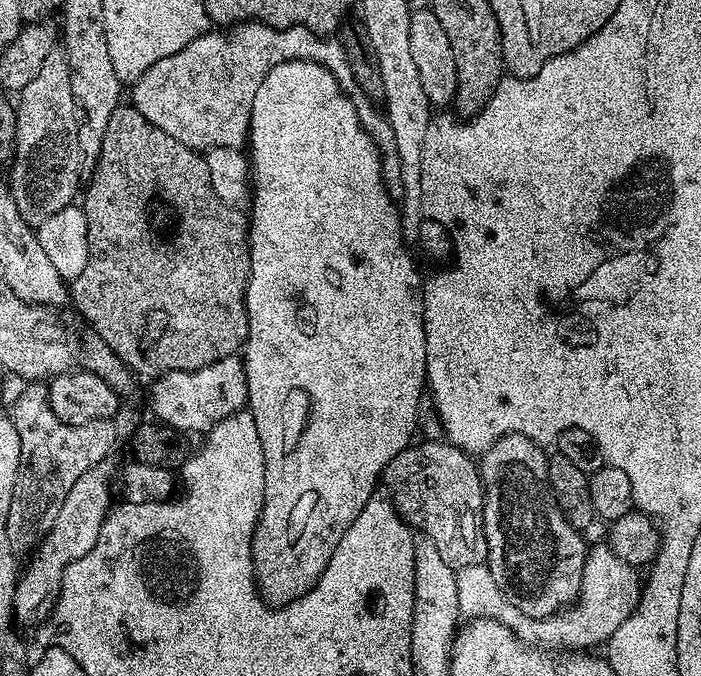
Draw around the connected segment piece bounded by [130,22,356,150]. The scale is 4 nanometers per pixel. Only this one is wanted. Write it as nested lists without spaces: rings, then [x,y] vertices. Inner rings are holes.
[[[245,22],[235,25],[234,30],[209,30],[203,36],[195,36],[190,43],[182,46],[182,50],[178,50],[178,54],[170,54],[170,58],[154,62],[154,66],[150,66],[150,70],[146,70],[131,85],[130,104],[138,110],[138,114],[142,114],[142,118],[146,118],[146,122],[158,126],[158,130],[166,130],[170,138],[182,142],[188,148],[243,149],[248,143],[250,110],[254,106],[254,94],[258,94],[262,78],[266,78],[266,74],[270,74],[274,66],[287,60],[314,60],[328,68],[341,86],[355,85],[356,79],[354,74],[350,74],[350,62],[346,62],[346,54],[339,39],[329,38],[316,32],[313,27],[302,24],[295,24],[289,28],[275,28],[269,24]]]

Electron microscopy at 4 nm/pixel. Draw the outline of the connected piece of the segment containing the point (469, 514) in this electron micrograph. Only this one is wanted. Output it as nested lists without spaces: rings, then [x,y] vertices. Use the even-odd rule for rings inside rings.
[[[439,439],[440,440],[428,440],[425,444],[413,442],[409,444],[407,448],[401,450],[386,466],[386,470],[382,477],[382,484],[383,487],[388,487],[386,496],[388,500],[391,501],[393,507],[396,508],[396,512],[400,515],[401,519],[413,529],[419,530],[419,528],[421,528],[421,530],[424,531],[421,533],[423,533],[426,539],[430,542],[434,542],[434,546],[438,546],[438,554],[442,554],[442,559],[446,561],[446,566],[450,566],[453,570],[463,570],[466,566],[484,564],[488,554],[486,538],[484,537],[484,487],[482,486],[482,478],[480,477],[480,469],[477,461],[473,459],[469,453],[448,443],[447,439]]]

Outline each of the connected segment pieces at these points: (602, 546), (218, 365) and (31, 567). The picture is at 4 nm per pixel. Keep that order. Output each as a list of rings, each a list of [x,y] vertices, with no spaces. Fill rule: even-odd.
[[[596,542],[588,549],[588,557],[584,563],[584,585],[580,587],[580,595],[571,605],[576,614],[570,616],[576,622],[576,638],[570,642],[590,642],[593,640],[597,646],[603,645],[630,618],[630,614],[638,606],[642,589],[642,576],[637,569],[614,554],[607,543]]]
[[[239,355],[227,356],[193,372],[166,372],[152,384],[152,410],[159,423],[169,425],[181,434],[207,433],[227,416],[233,416],[248,403],[248,379]]]
[[[97,466],[86,470],[86,474],[82,474],[74,486],[70,486],[70,494],[66,494],[62,510],[58,510],[58,518],[54,518],[54,526],[31,553],[32,561],[29,562],[28,569],[19,573],[14,594],[14,616],[19,623],[21,620],[24,624],[40,624],[49,619],[56,598],[60,595],[64,572],[75,560],[85,556],[94,542],[98,542],[98,534],[114,504],[106,469],[107,467]]]

